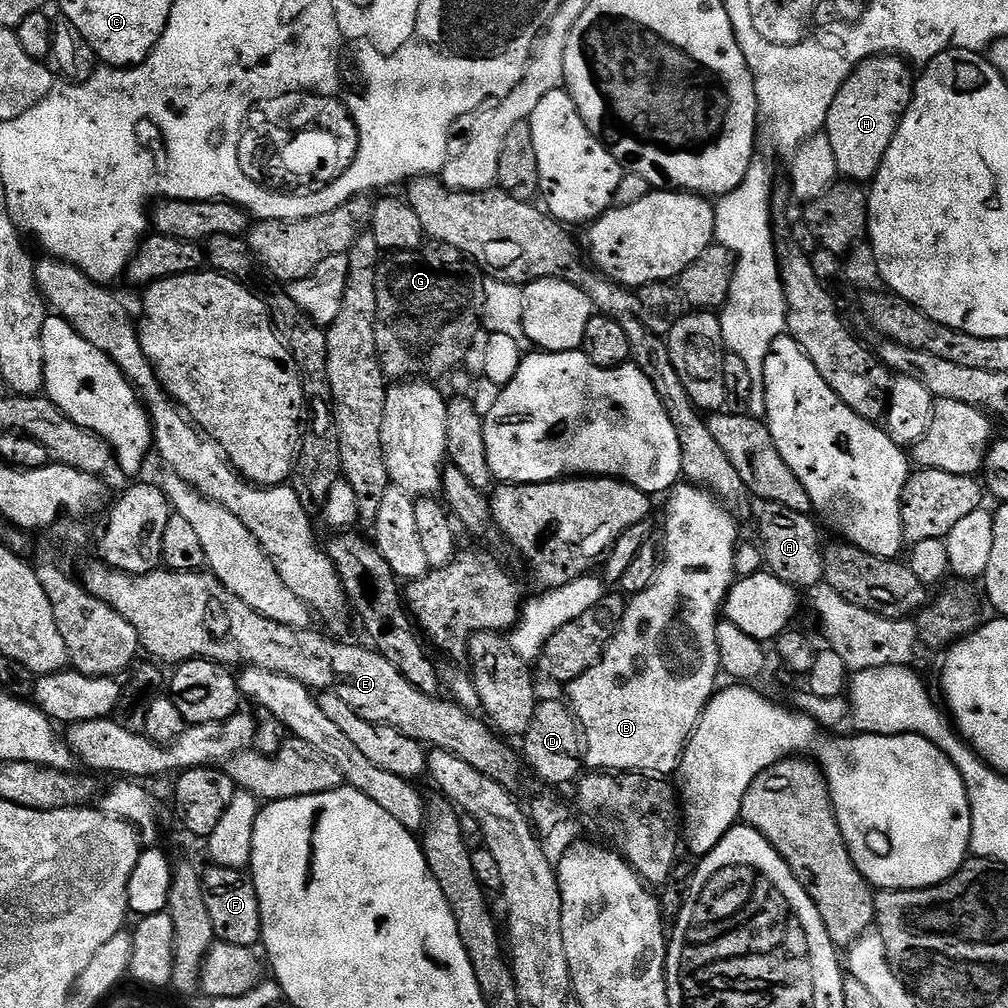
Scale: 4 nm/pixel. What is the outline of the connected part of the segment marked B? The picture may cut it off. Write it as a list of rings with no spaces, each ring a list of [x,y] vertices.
[[[680,482],[677,483],[675,488],[671,489],[668,498],[668,513],[664,516],[664,536],[662,535],[662,563],[660,572],[656,575],[656,580],[649,588],[635,593],[627,601],[628,609],[622,618],[620,629],[614,634],[614,638],[608,643],[607,648],[604,649],[604,657],[593,668],[586,670],[586,674],[582,674],[577,680],[573,680],[567,685],[568,696],[566,695],[566,700],[579,723],[582,733],[582,760],[592,770],[647,770],[652,774],[668,774],[664,772],[670,771],[671,768],[672,771],[679,769],[680,757],[684,754],[684,747],[688,744],[701,714],[704,713],[704,707],[708,705],[709,700],[717,691],[718,683],[716,684],[716,679],[721,679],[722,676],[716,626],[722,620],[724,599],[728,597],[728,592],[737,579],[736,549],[742,540],[740,528],[736,525],[735,518],[732,517],[735,515],[706,488]]]

